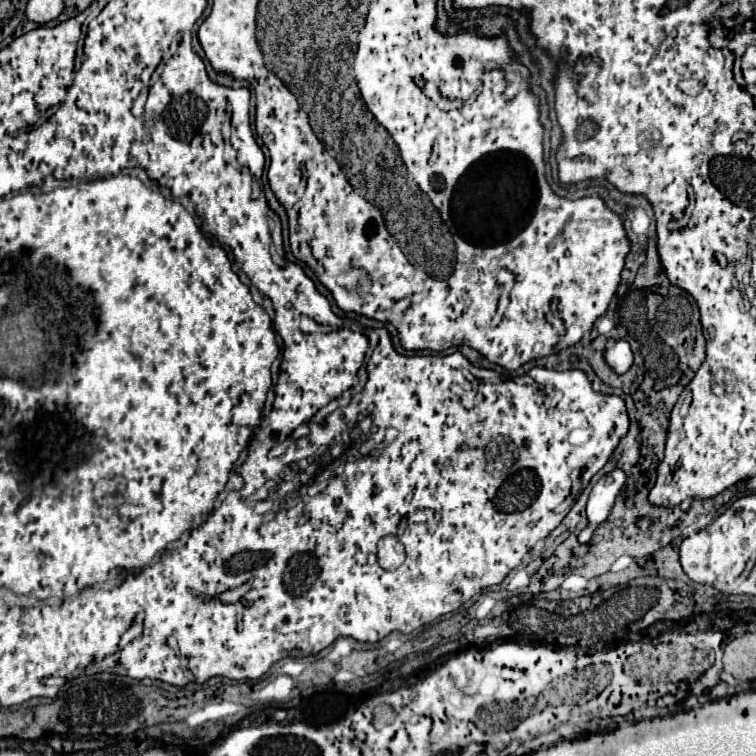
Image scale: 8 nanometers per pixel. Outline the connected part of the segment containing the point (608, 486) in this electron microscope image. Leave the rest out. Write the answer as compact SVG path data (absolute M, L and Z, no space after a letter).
M613 469L611 473L603 475L595 487L591 489L589 493L589 501L587 501L587 519L589 519L589 527L583 529L579 535L577 535L577 541L579 543L587 543L593 535L593 529L603 523L607 519L607 515L611 513L611 507L625 483L625 473L623 469Z

